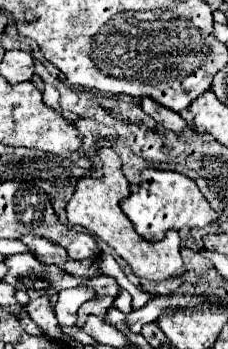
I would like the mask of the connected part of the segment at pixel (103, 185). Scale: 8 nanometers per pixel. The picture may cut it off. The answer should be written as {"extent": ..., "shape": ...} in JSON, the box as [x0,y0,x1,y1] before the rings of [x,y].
{"extent":[66,149,186,281],"shape":[[[100,149],[98,155],[104,163],[104,177],[102,179],[82,177],[78,181],[78,187],[76,187],[72,199],[66,207],[70,225],[80,225],[90,235],[108,243],[130,265],[132,273],[138,275],[138,277],[146,277],[146,279],[154,279],[154,281],[180,277],[186,271],[184,263],[182,263],[182,257],[180,257],[180,235],[176,231],[170,231],[158,243],[148,243],[146,239],[142,239],[134,231],[130,219],[120,209],[120,201],[130,197],[130,183],[122,173],[120,157],[112,149]]]}

